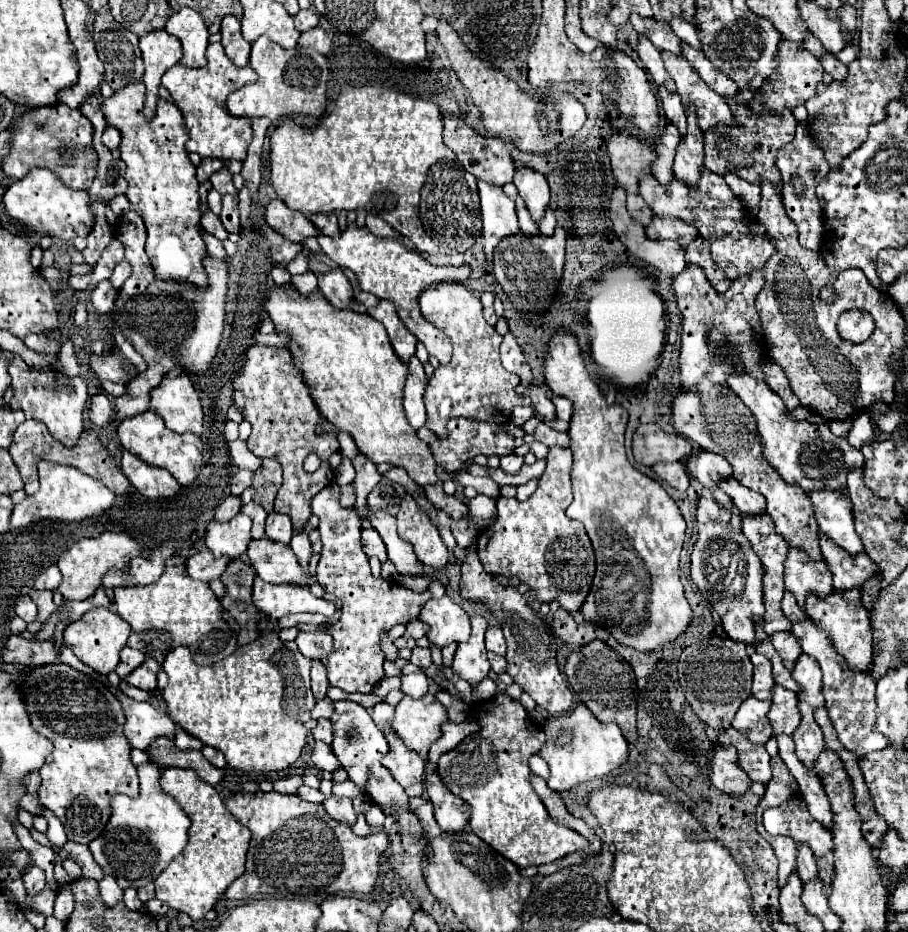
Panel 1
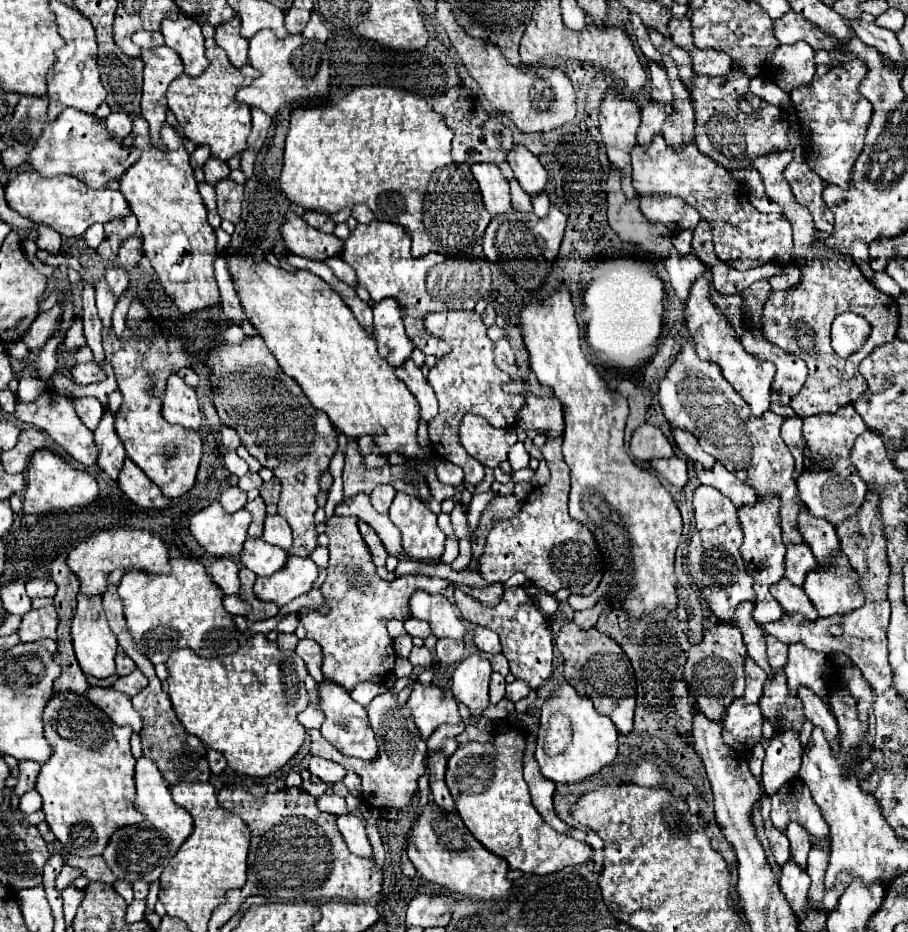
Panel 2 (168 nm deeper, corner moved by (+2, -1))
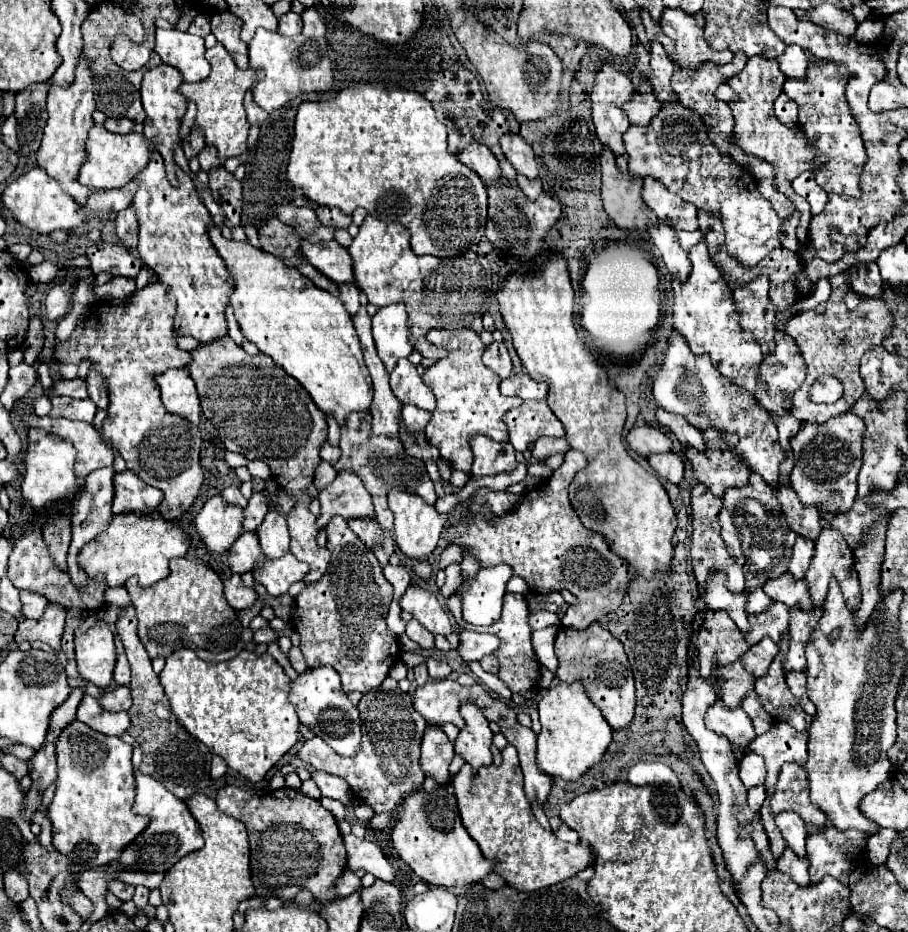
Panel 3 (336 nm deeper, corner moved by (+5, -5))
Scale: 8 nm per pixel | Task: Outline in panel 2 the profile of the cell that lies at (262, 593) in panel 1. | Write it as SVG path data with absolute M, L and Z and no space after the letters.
M288 557L284 571L270 577L256 577L254 593L264 601L274 601L278 607L308 593L318 577L318 567L308 557Z

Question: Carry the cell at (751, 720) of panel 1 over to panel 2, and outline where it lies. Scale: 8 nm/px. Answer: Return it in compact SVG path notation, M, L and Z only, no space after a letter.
M734 699L724 709L722 739L726 745L740 753L750 753L762 739L762 713L758 705L746 705L742 699Z

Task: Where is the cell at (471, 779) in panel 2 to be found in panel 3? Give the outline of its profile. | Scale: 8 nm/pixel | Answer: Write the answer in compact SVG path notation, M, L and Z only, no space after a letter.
M507 745L501 753L503 763L499 767L487 765L473 773L469 765L463 765L451 779L459 815L467 833L481 847L483 855L497 865L495 873L519 891L537 891L577 875L593 861L591 847L563 843L553 833L541 829L523 793L523 773L515 747Z

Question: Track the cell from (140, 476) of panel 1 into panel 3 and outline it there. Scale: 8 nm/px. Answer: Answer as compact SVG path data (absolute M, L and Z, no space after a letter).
M131 469L115 473L115 497L113 513L135 513L135 515L157 515L157 507L163 501L163 493L147 485Z

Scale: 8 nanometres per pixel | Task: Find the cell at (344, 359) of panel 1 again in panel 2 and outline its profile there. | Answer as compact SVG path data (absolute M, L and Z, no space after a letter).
M224 249L224 255L246 319L254 325L266 347L274 353L282 371L296 379L310 403L324 411L332 425L346 437L358 439L362 435L374 435L380 451L384 453L402 449L408 459L424 459L426 449L422 449L416 441L416 429L420 421L416 397L394 375L394 367L380 359L376 339L360 327L340 295L310 271L284 271L282 267L274 267L266 261L254 263L244 259L240 253L232 253L230 249Z

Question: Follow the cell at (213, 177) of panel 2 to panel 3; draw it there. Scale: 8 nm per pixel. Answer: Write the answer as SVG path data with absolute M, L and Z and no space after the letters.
M205 147L199 155L197 155L199 163L201 163L201 169L203 171L209 171L213 167L219 167L221 165L221 159L217 157L217 151L213 147Z

